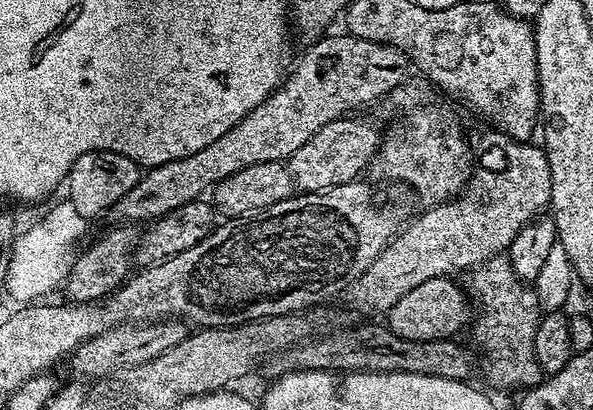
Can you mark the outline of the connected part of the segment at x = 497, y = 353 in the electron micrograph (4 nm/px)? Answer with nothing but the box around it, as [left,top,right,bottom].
[468,259,544,391]

